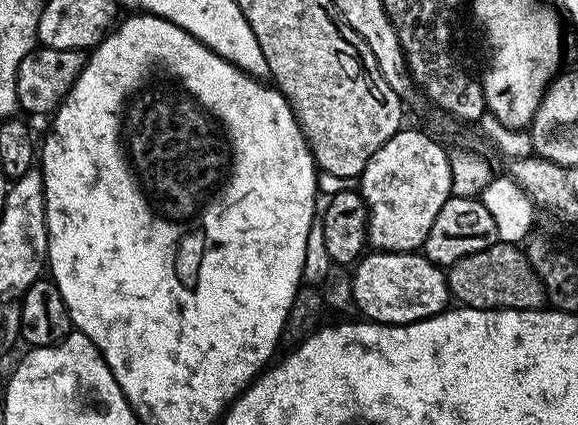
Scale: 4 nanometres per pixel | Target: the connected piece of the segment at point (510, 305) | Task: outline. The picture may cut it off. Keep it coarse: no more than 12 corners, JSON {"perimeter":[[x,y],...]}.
{"perimeter":[[496,242],[451,264],[466,307],[536,311],[545,290],[520,246]]}

